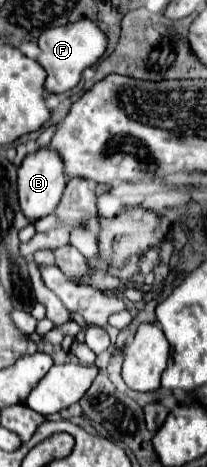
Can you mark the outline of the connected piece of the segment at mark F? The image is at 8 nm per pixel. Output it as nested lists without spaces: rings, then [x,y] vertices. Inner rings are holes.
[[[82,18],[82,20],[66,24],[66,26],[44,30],[38,40],[38,46],[42,50],[38,56],[38,62],[48,74],[46,92],[62,94],[62,92],[72,90],[80,82],[82,70],[94,66],[102,58],[102,54],[106,52],[106,44],[108,44],[106,34],[88,18]]]

